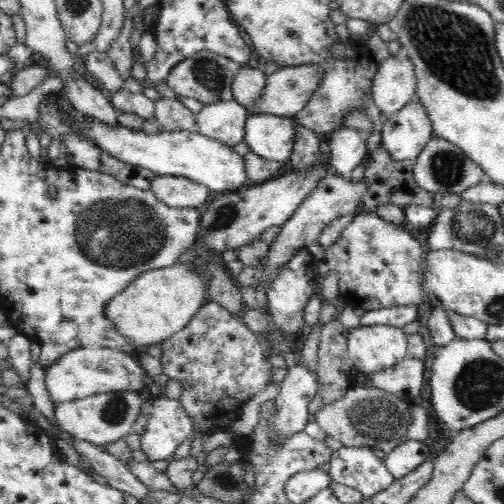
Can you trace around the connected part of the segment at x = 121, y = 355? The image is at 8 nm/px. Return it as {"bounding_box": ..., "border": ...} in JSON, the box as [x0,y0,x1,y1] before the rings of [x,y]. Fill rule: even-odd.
{"bounding_box":[46,346,148,406],"border":[[[108,346],[98,348],[74,348],[62,356],[58,356],[46,372],[46,390],[50,396],[50,402],[54,406],[60,406],[64,402],[74,402],[82,398],[90,398],[94,394],[104,392],[116,392],[116,390],[134,390],[140,392],[144,388],[144,378],[148,372],[136,362],[128,352],[112,350]]]}

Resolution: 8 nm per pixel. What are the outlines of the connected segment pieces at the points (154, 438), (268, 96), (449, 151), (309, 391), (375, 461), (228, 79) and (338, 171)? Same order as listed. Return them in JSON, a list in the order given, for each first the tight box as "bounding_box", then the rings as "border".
[{"bounding_box":[142,398,194,464],"border":[[[158,398],[152,404],[154,410],[150,414],[146,432],[142,434],[142,454],[154,464],[160,460],[170,460],[176,450],[194,436],[194,426],[180,400]]]},{"bounding_box":[248,62,328,118],"border":[[[310,62],[310,64],[298,64],[298,66],[284,66],[278,72],[270,74],[266,80],[264,96],[260,98],[256,108],[248,110],[248,114],[276,114],[280,118],[294,118],[298,112],[302,112],[306,108],[306,104],[310,102],[310,98],[322,84],[322,80],[326,76],[324,66],[328,66],[328,64]]]},{"bounding_box":[414,136,484,194],"border":[[[432,136],[428,140],[428,146],[424,146],[424,150],[420,152],[420,156],[414,160],[414,178],[418,182],[418,186],[426,192],[432,194],[464,194],[466,190],[474,188],[476,184],[480,184],[480,178],[484,174],[484,170],[472,162],[462,148],[458,148],[456,144],[440,138],[440,136]]]},{"bounding_box":[272,356,318,436],"border":[[[298,356],[298,364],[288,368],[286,378],[278,386],[278,416],[272,418],[272,424],[276,426],[276,434],[298,436],[308,424],[308,406],[318,394],[318,370],[312,370],[302,364],[302,358]]]},{"bounding_box":[328,446,396,498],"border":[[[342,446],[334,450],[328,474],[332,482],[350,486],[364,498],[378,496],[396,482],[386,470],[386,462],[374,454],[374,448]]]},{"bounding_box":[168,50,244,106],"border":[[[202,50],[196,54],[190,54],[188,58],[184,58],[182,62],[178,62],[170,74],[168,74],[168,88],[176,94],[176,96],[188,96],[188,98],[196,98],[200,102],[204,102],[206,106],[212,102],[230,102],[234,100],[232,94],[232,84],[236,74],[242,70],[244,64],[234,62],[226,56]]]},{"bounding_box":[330,128,368,178],"border":[[[356,128],[336,130],[332,134],[332,146],[330,146],[332,174],[348,178],[354,172],[354,168],[358,168],[368,156],[364,142],[366,142],[366,134],[358,132]]]}]

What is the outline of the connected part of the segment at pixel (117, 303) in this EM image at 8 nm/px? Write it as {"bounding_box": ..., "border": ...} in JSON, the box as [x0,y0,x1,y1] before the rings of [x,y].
{"bounding_box":[104,258,208,348],"border":[[[196,258],[194,274],[180,264],[160,270],[148,270],[136,276],[122,294],[118,294],[106,304],[104,316],[110,320],[114,330],[128,342],[132,342],[136,348],[146,348],[150,344],[164,342],[178,330],[186,328],[186,324],[202,308],[204,298],[208,296],[208,280],[200,272],[200,268],[202,264]]]}

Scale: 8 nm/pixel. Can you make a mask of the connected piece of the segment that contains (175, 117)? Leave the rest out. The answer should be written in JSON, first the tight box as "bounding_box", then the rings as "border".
{"bounding_box":[156,98,196,132],"border":[[[162,98],[156,102],[156,118],[164,132],[196,132],[196,114],[176,98]]]}

